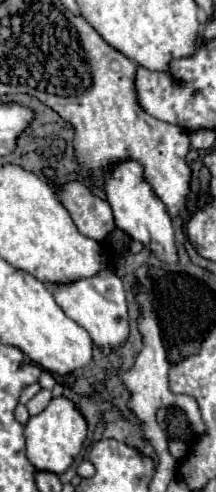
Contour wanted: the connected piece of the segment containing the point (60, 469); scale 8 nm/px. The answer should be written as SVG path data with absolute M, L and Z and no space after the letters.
M62 396L54 398L42 414L32 416L26 424L26 458L36 472L64 474L68 466L74 462L74 458L80 454L86 432L86 420L74 408L74 404Z

